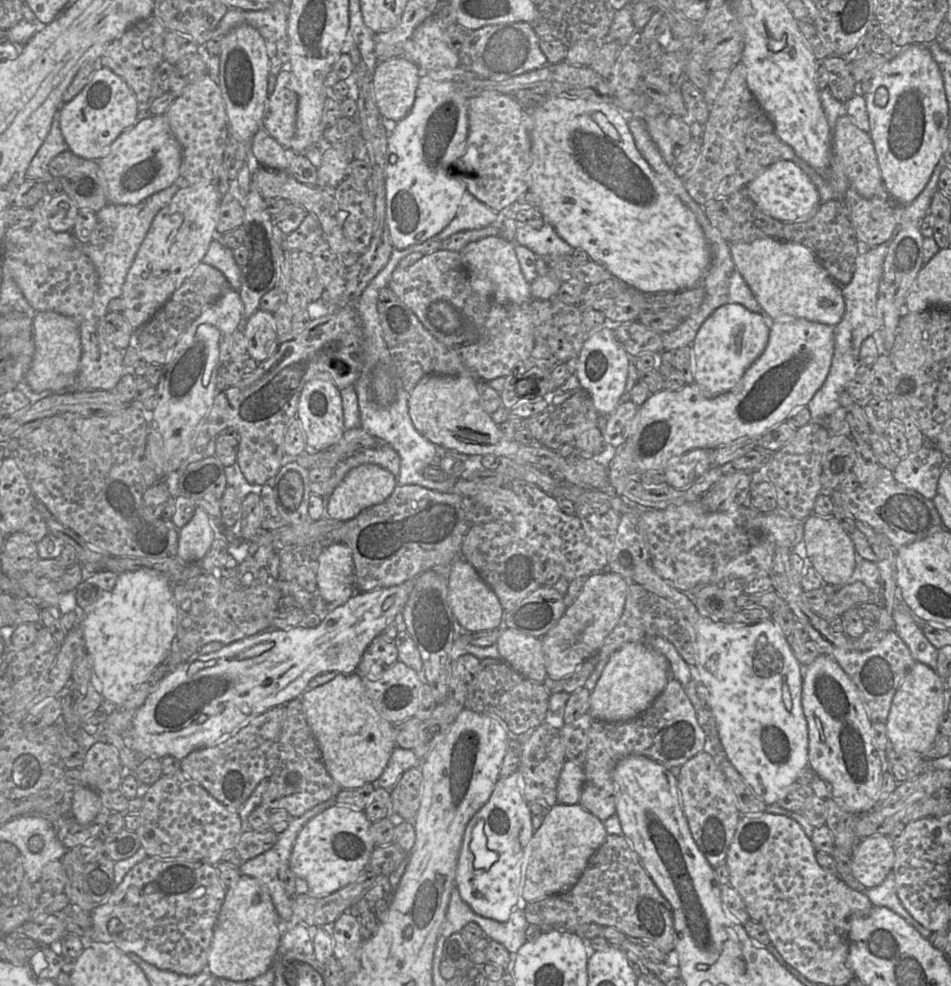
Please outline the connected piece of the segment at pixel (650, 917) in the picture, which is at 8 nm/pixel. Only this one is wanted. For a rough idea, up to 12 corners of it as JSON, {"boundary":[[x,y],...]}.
{"boundary":[[623,834],[571,889],[529,902],[543,931],[615,927],[675,948],[672,907]]}

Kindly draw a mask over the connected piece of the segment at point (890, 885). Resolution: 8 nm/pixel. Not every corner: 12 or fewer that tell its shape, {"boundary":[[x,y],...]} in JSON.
{"boundary":[[892,871],[879,886],[862,891],[874,906],[892,910],[924,938],[934,933],[904,908]]}

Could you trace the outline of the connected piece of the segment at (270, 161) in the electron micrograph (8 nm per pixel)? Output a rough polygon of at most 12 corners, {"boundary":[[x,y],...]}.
{"boundary":[[263,128],[249,149],[261,166],[283,170],[290,154]]}

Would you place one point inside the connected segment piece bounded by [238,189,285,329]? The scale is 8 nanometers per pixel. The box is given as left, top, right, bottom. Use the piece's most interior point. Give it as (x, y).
(261, 273)

